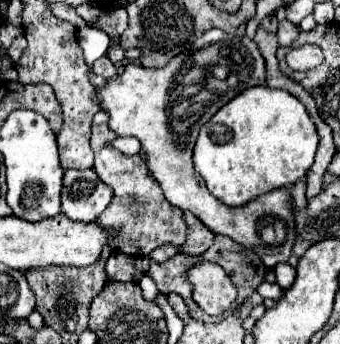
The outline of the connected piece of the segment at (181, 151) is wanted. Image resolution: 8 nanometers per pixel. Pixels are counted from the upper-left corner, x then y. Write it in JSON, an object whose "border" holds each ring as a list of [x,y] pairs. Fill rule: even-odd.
{"border":[[[216,30],[200,36],[190,52],[174,56],[164,68],[144,68],[132,62],[126,64],[122,76],[106,80],[102,88],[94,90],[94,100],[100,104],[100,110],[108,112],[108,128],[114,130],[116,136],[134,136],[140,140],[140,156],[146,156],[144,162],[150,174],[160,182],[164,196],[172,206],[192,212],[214,234],[230,236],[234,242],[254,250],[268,268],[274,268],[278,262],[290,258],[296,240],[292,196],[280,188],[262,194],[244,206],[230,208],[210,194],[192,162],[192,148],[202,124],[206,124],[214,112],[236,98],[242,90],[262,86],[264,82],[264,58],[260,56],[258,46],[248,36],[232,36]],[[232,46],[240,46],[240,50],[234,50]],[[194,72],[204,72],[202,90],[194,98],[172,106],[176,86],[180,84],[182,90],[188,80],[192,84],[194,78],[186,74]]]}

